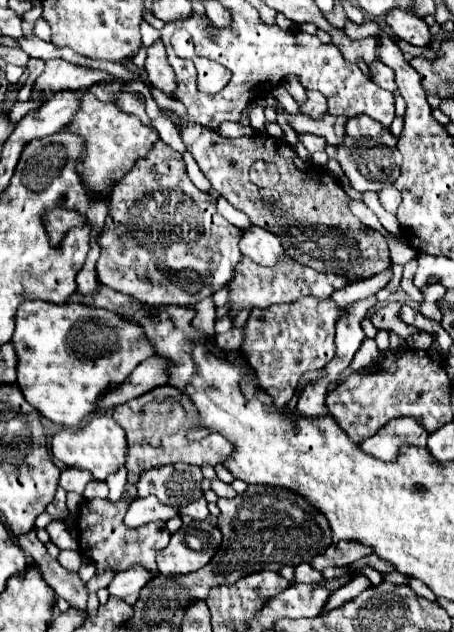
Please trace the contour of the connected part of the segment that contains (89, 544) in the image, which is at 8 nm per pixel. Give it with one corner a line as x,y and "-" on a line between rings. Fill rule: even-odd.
128,485
126,487
126,495
112,503
108,499
88,499
82,501
80,511
78,511
78,533
80,533
80,553
88,559
92,559
96,563
96,573
102,575
104,571
112,571
112,573
122,573
134,565
144,567
146,571
152,573
152,577
156,577
158,565
156,565
156,555
168,545
170,541
170,533
166,529
164,521
158,523
148,523
136,529
130,529
122,523
122,517
128,509
128,501
132,501
136,497
136,487

